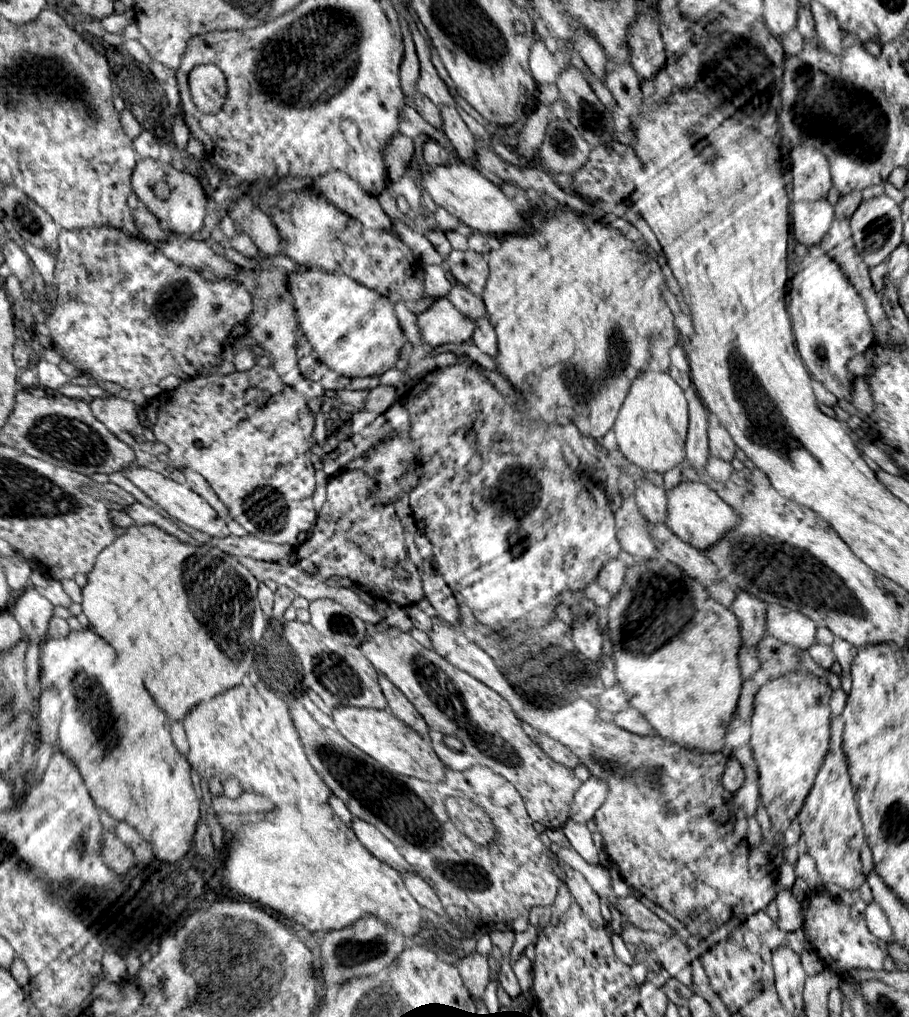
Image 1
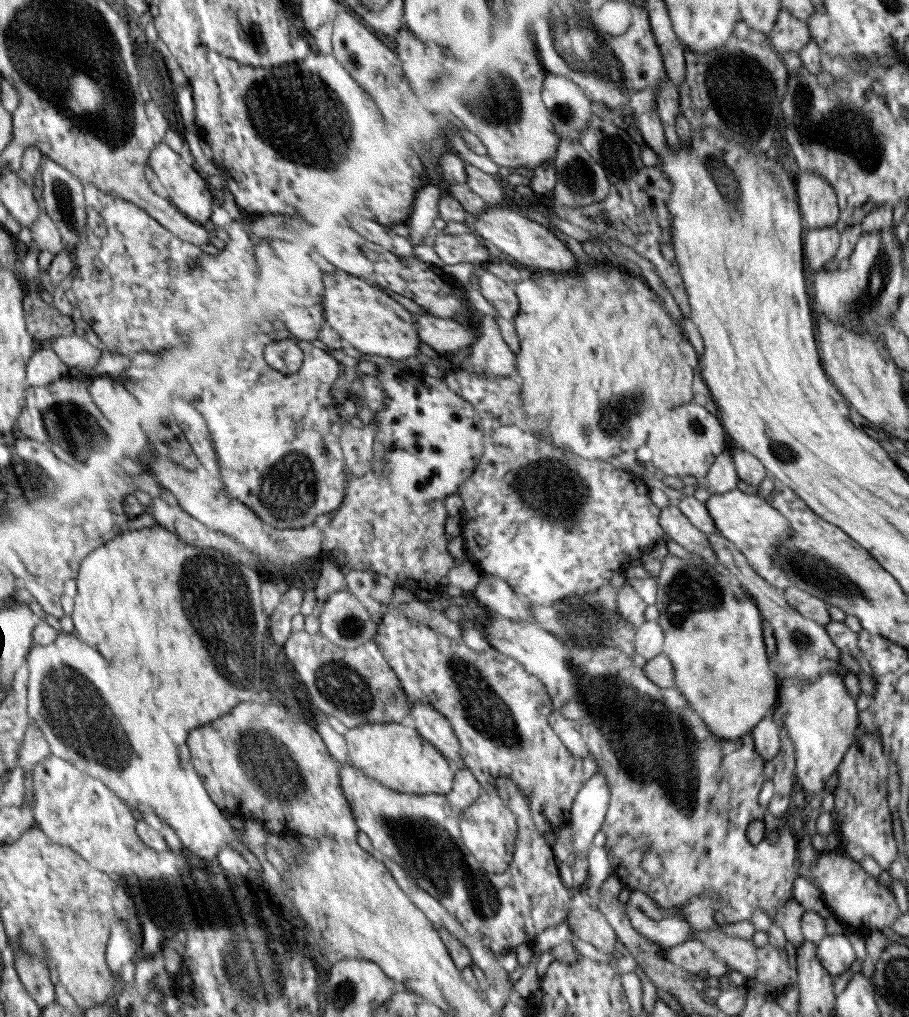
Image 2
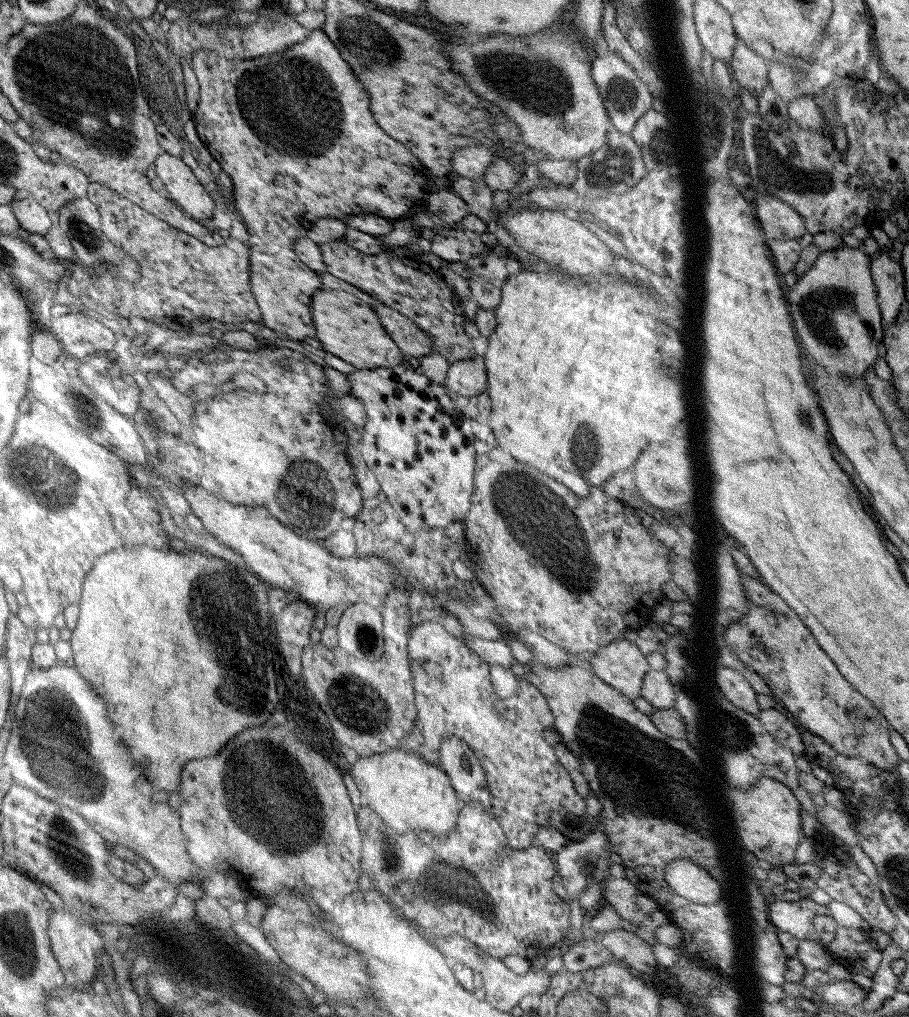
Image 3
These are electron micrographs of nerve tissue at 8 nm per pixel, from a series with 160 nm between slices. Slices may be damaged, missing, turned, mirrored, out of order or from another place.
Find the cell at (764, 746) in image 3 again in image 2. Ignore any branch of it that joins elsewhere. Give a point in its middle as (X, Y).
(807, 652)

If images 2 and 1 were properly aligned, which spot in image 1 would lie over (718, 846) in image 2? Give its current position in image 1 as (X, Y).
(704, 867)

